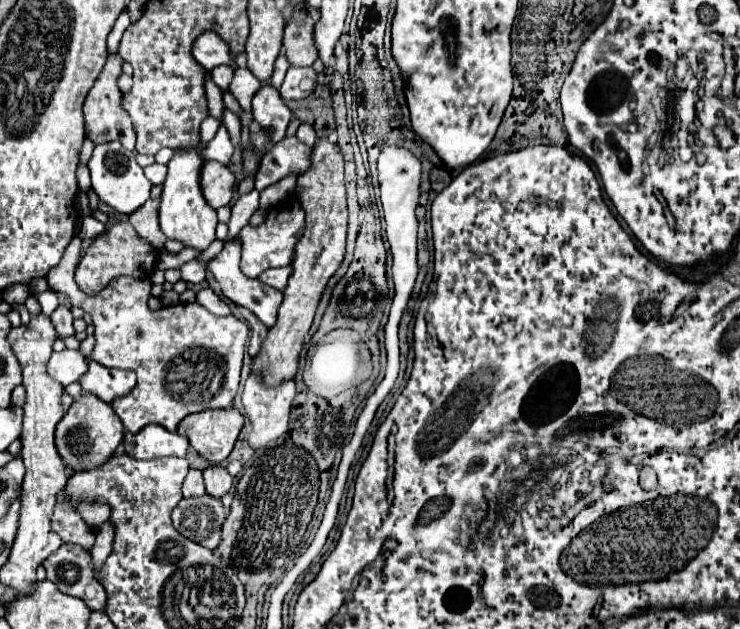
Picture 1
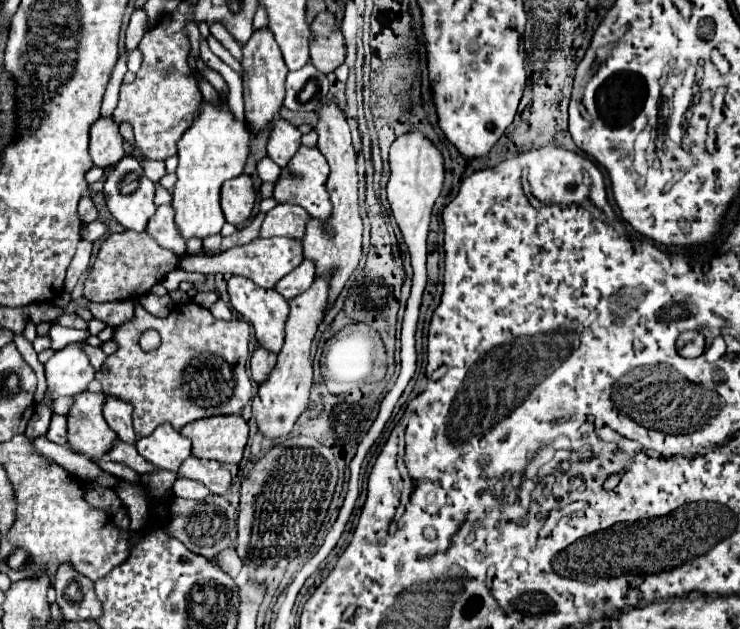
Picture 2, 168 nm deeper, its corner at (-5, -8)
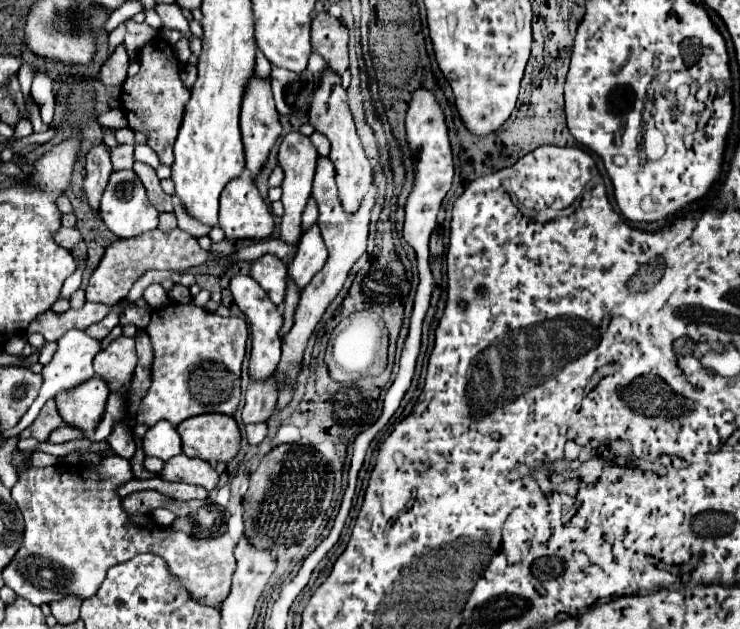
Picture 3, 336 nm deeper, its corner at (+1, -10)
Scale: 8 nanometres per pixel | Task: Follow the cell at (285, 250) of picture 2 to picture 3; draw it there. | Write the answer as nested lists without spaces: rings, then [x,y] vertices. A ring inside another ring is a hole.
[[[262,256],[256,264],[252,264],[250,276],[262,286],[262,290],[268,294],[268,298],[278,306],[284,300],[286,294],[286,262],[278,260],[276,256]]]

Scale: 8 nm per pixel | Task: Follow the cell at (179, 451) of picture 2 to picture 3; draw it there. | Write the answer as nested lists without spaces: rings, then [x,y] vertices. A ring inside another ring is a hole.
[[[160,420],[156,426],[152,426],[146,432],[146,436],[142,438],[142,446],[144,446],[146,456],[156,456],[162,460],[182,454],[180,434],[170,422],[164,422],[164,420]]]

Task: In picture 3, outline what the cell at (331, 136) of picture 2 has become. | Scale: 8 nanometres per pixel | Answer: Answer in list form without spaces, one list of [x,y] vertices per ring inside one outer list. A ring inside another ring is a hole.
[[[328,66],[320,72],[320,82],[318,82],[314,98],[310,102],[308,116],[310,116],[310,124],[318,132],[322,132],[332,144],[328,158],[332,158],[332,162],[336,166],[336,184],[338,184],[340,200],[344,202],[344,210],[348,210],[348,214],[352,214],[352,212],[356,212],[356,206],[360,206],[362,196],[368,192],[368,188],[372,184],[372,166],[370,166],[370,160],[366,158],[364,146],[356,132],[354,118],[352,118],[350,106],[348,106],[348,96],[342,86],[342,78]]]

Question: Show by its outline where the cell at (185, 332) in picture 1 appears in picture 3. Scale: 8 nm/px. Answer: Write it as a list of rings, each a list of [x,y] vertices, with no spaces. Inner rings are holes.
[[[170,302],[164,308],[152,312],[152,320],[148,324],[148,336],[154,346],[154,364],[152,364],[152,386],[144,396],[138,422],[146,426],[154,426],[160,420],[168,420],[170,424],[178,426],[182,420],[218,412],[232,416],[240,404],[240,368],[246,354],[246,340],[248,340],[248,324],[244,318],[222,318],[218,314],[210,314],[196,304],[176,304]]]

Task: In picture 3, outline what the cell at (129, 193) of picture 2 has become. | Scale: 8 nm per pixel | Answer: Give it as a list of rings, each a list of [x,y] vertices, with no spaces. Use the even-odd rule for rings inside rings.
[[[120,170],[110,176],[108,188],[100,202],[100,218],[118,238],[132,238],[158,226],[158,210],[148,202],[146,190],[134,170]]]

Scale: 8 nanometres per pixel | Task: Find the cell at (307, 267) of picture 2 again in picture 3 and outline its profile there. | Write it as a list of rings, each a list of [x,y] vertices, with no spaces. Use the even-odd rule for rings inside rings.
[[[316,222],[304,232],[298,252],[288,266],[288,272],[292,274],[294,282],[300,288],[304,288],[314,278],[314,274],[326,264],[326,258],[328,258],[328,250]]]

